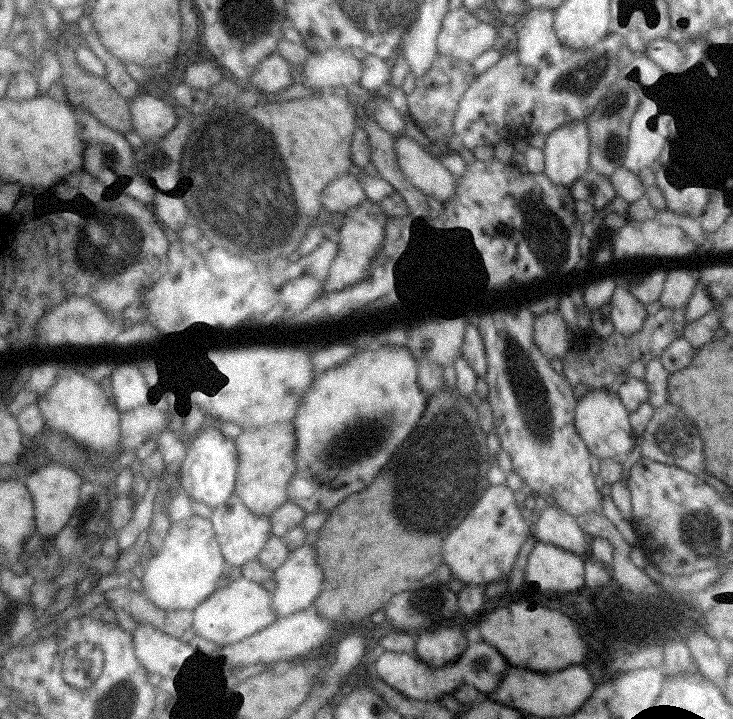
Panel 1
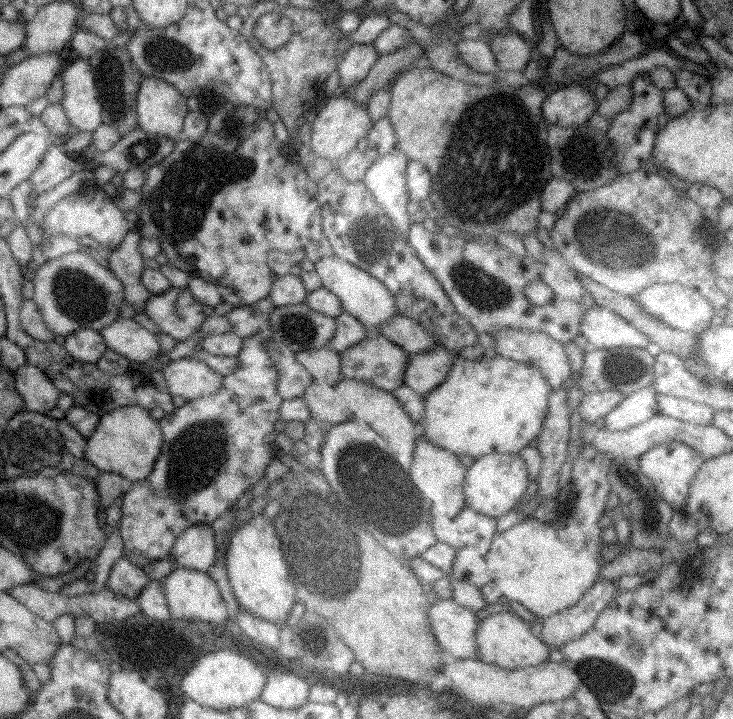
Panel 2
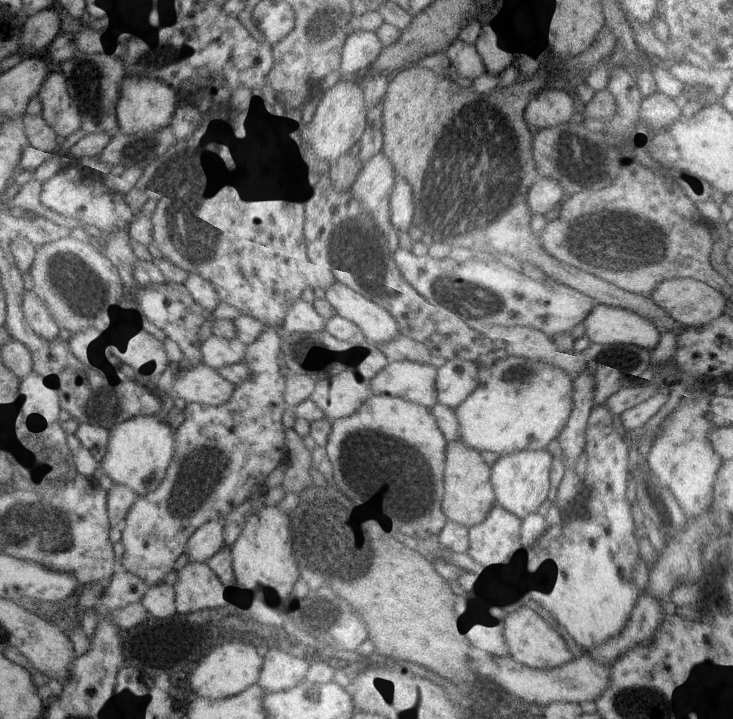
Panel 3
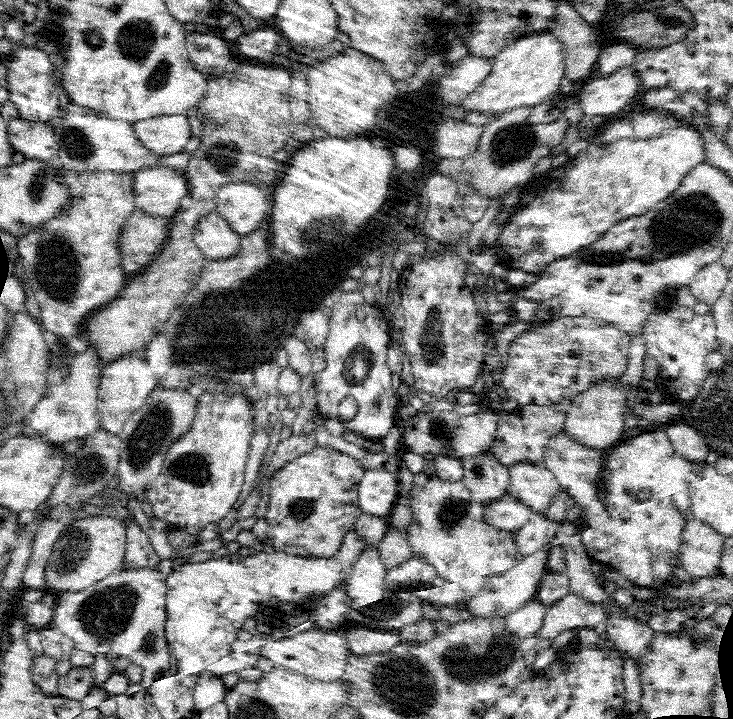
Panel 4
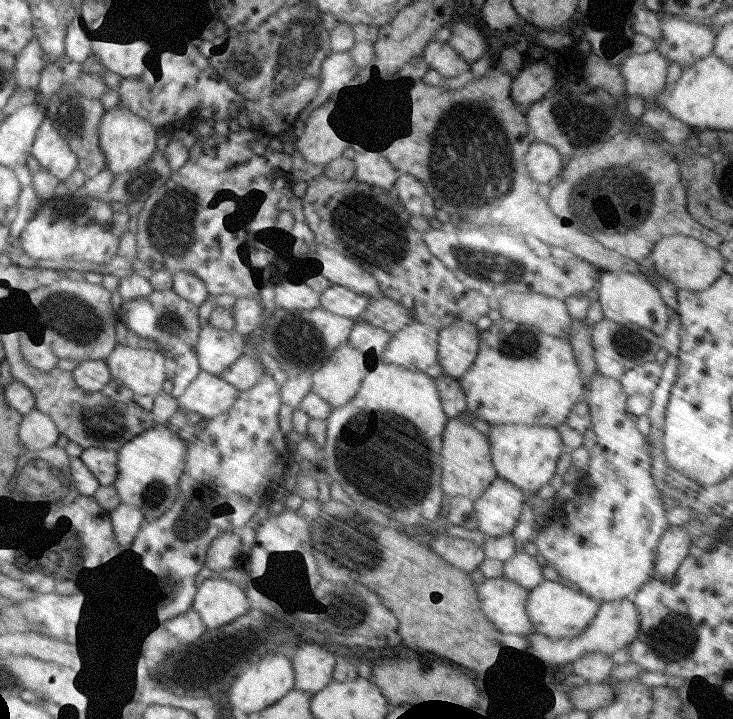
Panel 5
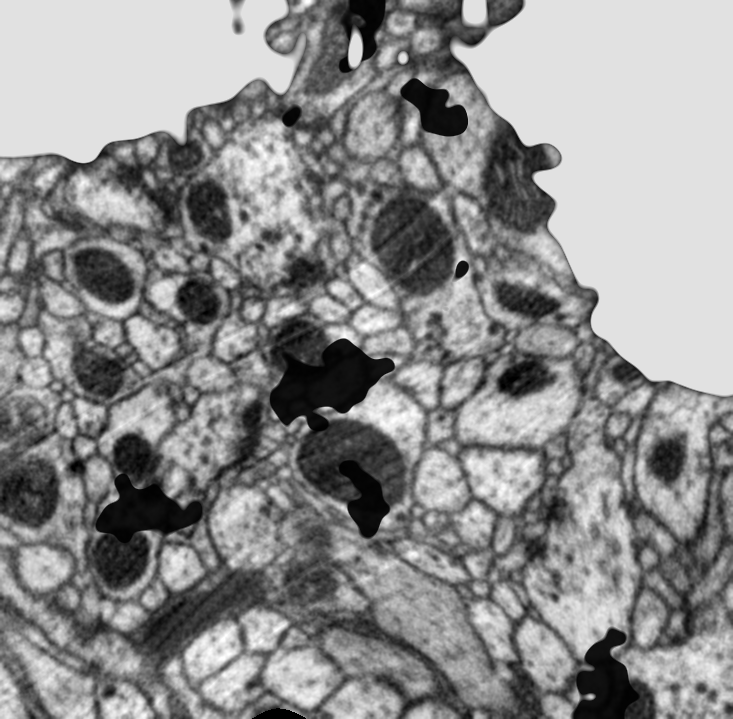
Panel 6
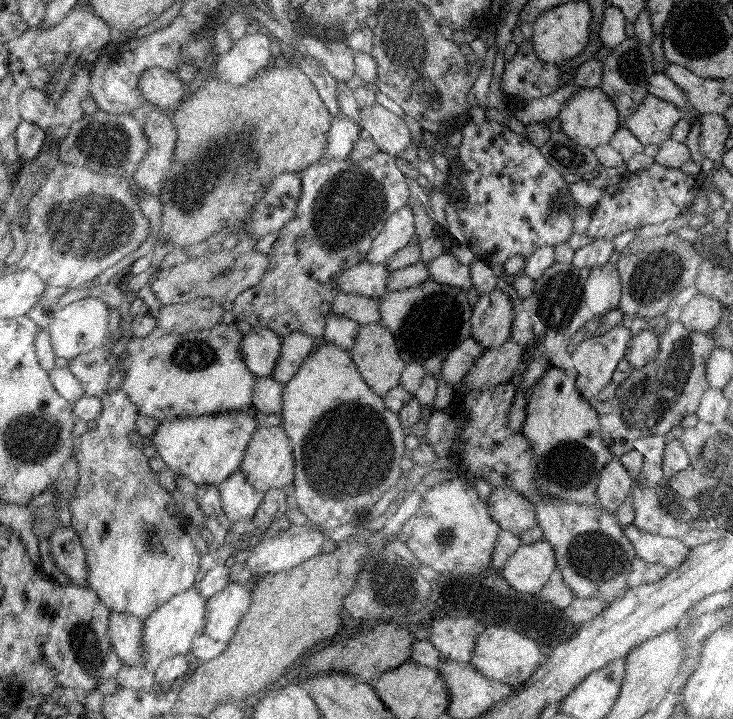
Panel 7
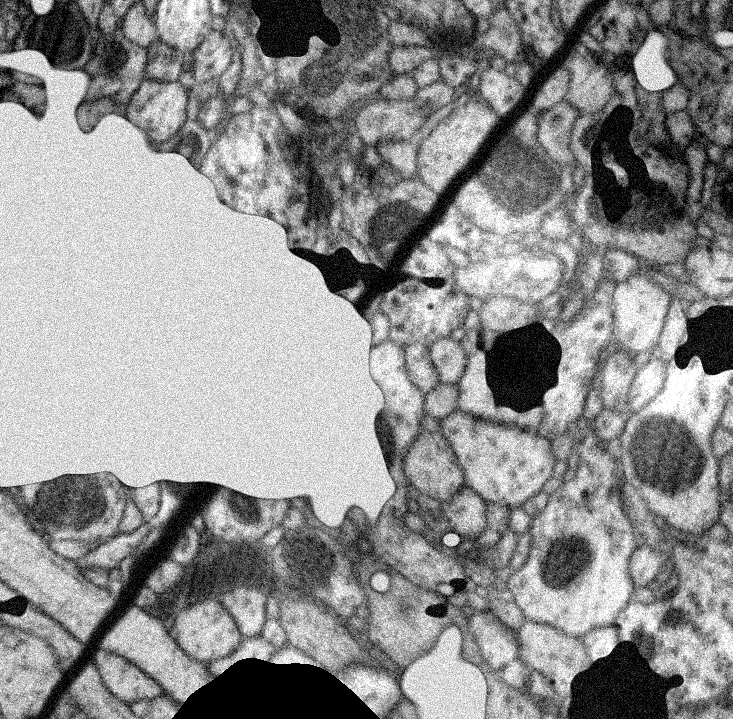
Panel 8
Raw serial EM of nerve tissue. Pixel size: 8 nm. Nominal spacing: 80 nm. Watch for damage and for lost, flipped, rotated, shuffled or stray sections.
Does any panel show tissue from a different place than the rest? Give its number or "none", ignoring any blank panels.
4

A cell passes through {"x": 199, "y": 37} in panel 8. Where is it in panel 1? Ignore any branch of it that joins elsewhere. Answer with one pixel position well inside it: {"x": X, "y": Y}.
{"x": 582, "y": 20}

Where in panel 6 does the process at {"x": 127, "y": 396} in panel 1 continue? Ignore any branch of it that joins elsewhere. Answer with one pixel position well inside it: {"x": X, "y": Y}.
{"x": 635, "y": 401}

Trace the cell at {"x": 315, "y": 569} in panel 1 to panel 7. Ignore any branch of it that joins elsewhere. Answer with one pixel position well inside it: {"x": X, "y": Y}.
{"x": 222, "y": 612}

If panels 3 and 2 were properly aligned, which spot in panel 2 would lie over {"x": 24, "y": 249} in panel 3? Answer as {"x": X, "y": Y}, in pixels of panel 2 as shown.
{"x": 28, "y": 264}

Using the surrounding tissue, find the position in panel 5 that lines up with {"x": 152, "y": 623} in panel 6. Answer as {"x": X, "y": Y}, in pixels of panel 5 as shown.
{"x": 197, "y": 653}

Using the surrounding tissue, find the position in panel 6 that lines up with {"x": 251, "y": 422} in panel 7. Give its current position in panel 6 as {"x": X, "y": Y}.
{"x": 460, "y": 448}

